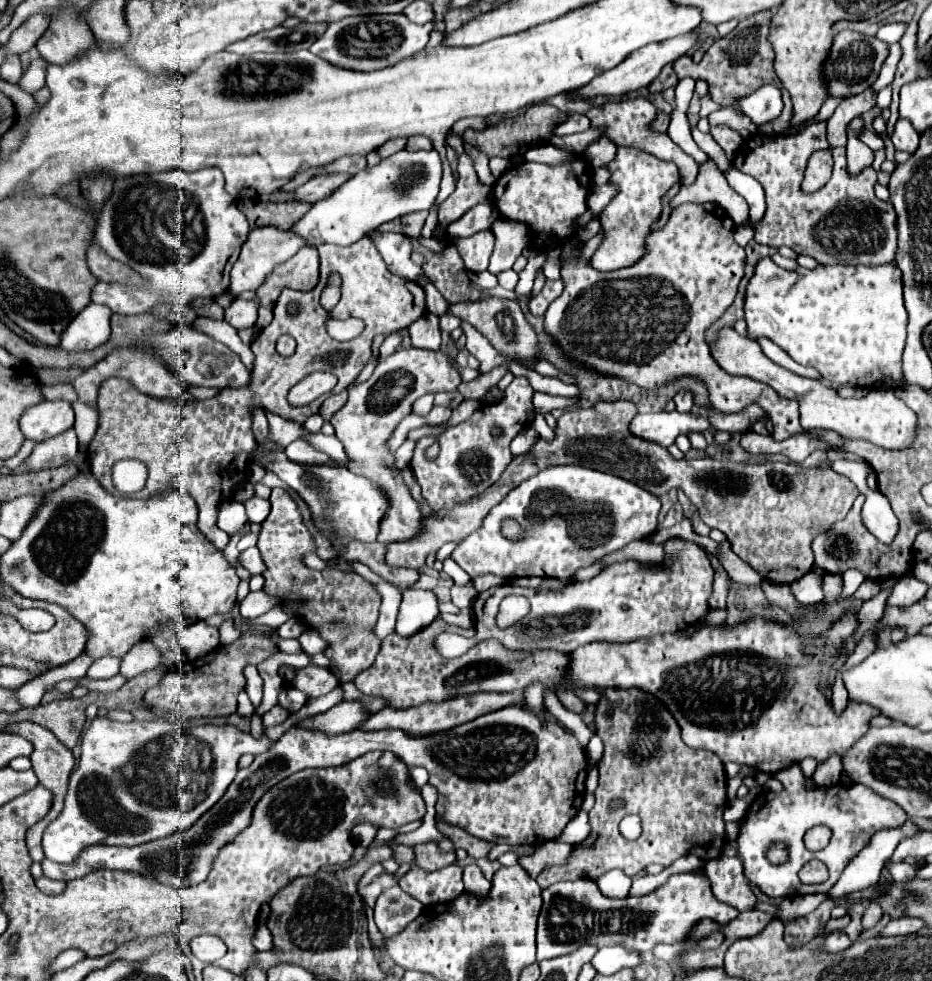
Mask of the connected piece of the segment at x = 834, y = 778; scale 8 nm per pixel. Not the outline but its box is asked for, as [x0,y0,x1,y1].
[812,756,842,786]

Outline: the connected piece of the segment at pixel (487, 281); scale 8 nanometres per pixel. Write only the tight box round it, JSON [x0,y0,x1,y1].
[465,269,498,289]

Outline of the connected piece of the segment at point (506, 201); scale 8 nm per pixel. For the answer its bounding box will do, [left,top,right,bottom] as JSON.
[494,158,590,244]

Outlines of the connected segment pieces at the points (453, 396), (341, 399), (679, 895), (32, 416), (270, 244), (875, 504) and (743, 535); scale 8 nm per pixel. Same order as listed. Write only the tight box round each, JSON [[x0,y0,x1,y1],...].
[[434,392,463,409],[319,389,348,422],[538,872,740,962],[20,400,74,442],[228,228,304,298],[862,490,898,544],[422,400,860,584]]

